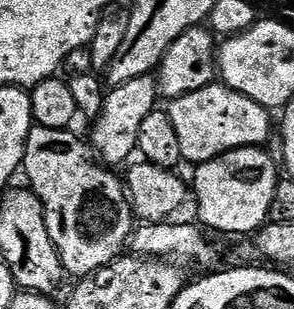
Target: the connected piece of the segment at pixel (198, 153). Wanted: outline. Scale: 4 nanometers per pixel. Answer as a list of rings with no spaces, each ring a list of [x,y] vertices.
[[[214,83],[199,91],[191,91],[191,95],[172,98],[168,102],[167,112],[179,139],[181,160],[185,163],[190,161],[190,166],[193,167],[207,163],[232,149],[268,146],[275,129],[275,121],[269,118],[272,117],[270,110],[224,83]]]

